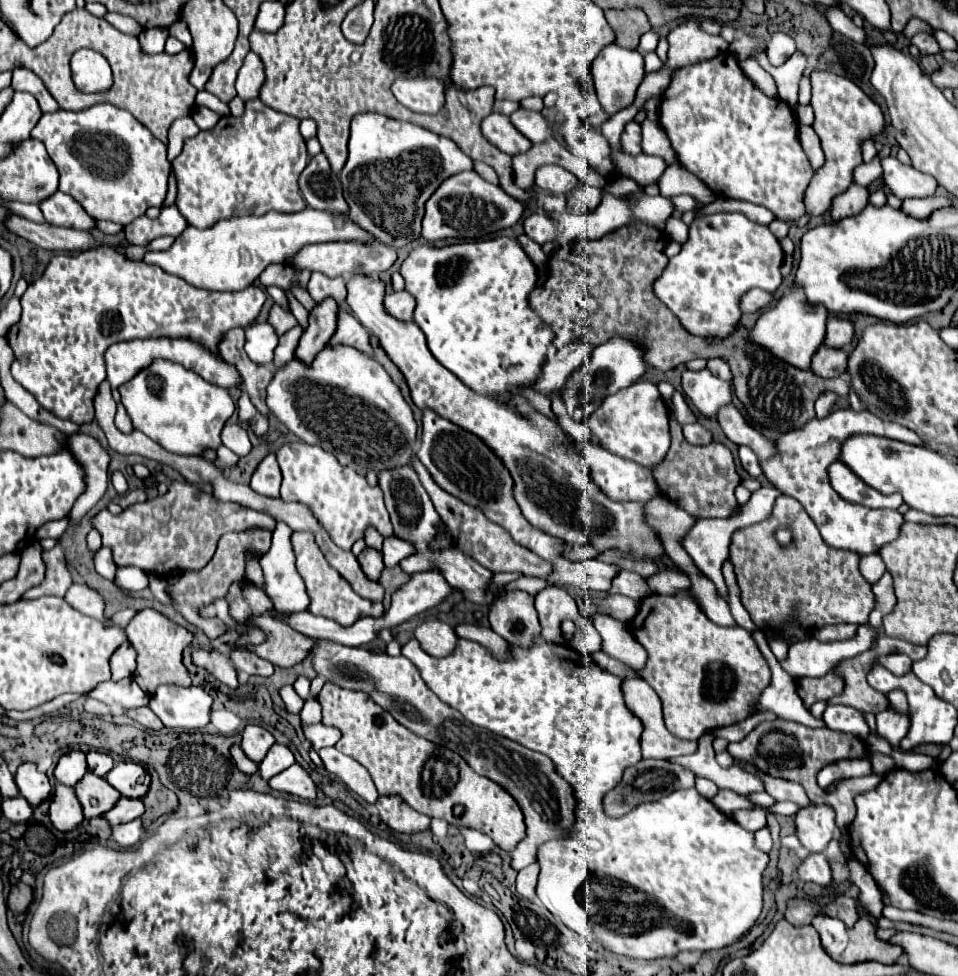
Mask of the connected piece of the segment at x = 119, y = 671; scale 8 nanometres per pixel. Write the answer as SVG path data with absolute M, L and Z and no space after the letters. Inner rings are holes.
M129 642L121 644L113 652L113 658L111 658L111 674L113 674L113 680L121 680L125 676L131 676L133 670L135 670L135 658L137 658L137 652L129 646Z

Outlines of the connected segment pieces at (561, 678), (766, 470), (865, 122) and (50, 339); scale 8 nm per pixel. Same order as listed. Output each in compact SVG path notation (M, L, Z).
M537 636L529 648L521 648L521 646L509 644L509 654L511 654L509 660L497 660L495 656L491 656L491 652L485 646L481 646L477 642L471 642L471 640L467 640L467 646L457 646L445 658L433 658L429 654L425 654L415 638L411 638L403 646L401 652L417 666L417 670L421 672L421 678L425 680L425 684L445 704L453 706L469 722L473 722L473 724L477 724L481 728L487 728L487 730L491 730L491 732L495 732L499 736L505 736L509 740L515 740L515 742L527 746L531 750L547 754L555 762L557 772L569 784L573 784L575 796L579 800L577 824L573 828L573 834L569 838L565 838L565 840L559 840L559 842L545 842L539 848L539 852L537 852L537 862L541 864L541 874L539 874L537 882L537 896L553 912L553 916L557 920L565 924L569 929L579 932L581 936L593 936L593 938L597 938L607 950L611 950L615 954L629 956L629 958L641 958L641 960L645 960L649 956L653 956L651 960L665 958L665 956L677 956L683 950L699 950L699 952L717 950L717 948L723 948L723 946L729 946L729 944L737 942L743 934L747 934L751 930L751 926L757 922L757 918L759 918L759 914L763 910L763 880L761 878L763 878L763 870L765 870L765 866L769 862L769 858L767 858L765 852L757 852L753 848L753 834L751 832L743 830L735 820L729 820L721 810L717 810L695 788L691 788L691 790L677 790L677 792L669 794L667 798L661 798L661 800L655 800L655 802L643 802L637 808L633 808L629 814L625 814L625 816L621 816L617 820L605 814L605 810L603 810L603 798L605 798L605 794L611 792L621 782L625 768L635 766L642 759L641 746L639 746L641 720L635 714L629 714L629 710L627 710L627 706L623 702L623 694L621 694L621 682L623 680L619 676L613 676L611 672L599 668L587 652L583 652L579 648L573 648L573 646L565 646L565 644L547 642L543 636Z
M841 408L841 410L833 410L823 420L813 418L801 430L793 430L789 434L781 436L777 440L777 448L781 450L781 454L777 454L777 458L761 464L763 474L767 476L767 480L773 486L777 486L783 494L793 496L795 500L799 500L803 504L803 508L807 510L809 518L815 522L819 534L827 546L851 550L851 552L857 552L859 556L879 552L881 546L893 542L903 524L903 516L897 510L873 510L873 508L865 508L861 504L847 502L833 490L833 486L829 482L827 466L837 460L837 450L841 450L841 438L849 438L849 434L861 434L861 432L909 442L915 446L925 446L925 442L921 442L921 438L913 430L903 428L897 422L881 420L865 408L859 412L855 412L851 408Z
M815 70L811 72L811 86L813 98L811 106L815 110L813 128L821 138L821 146L825 152L825 164L819 168L805 192L805 206L807 212L813 216L825 214L835 196L843 194L853 180L853 170L863 162L861 160L861 142L865 138L873 138L875 134L883 132L885 118L881 108L851 80L841 78L831 72Z
M85 250L77 254L53 256L45 272L33 282L21 298L21 320L9 330L7 342L15 354L11 364L13 378L29 390L37 402L55 416L67 418L77 424L93 420L93 398L99 384L105 380L103 352L113 342L135 338L159 338L159 336L183 336L193 338L213 352L217 352L217 338L235 326L249 326L265 302L265 292L257 286L249 286L237 292L215 292L195 288L179 276L167 274L155 264L129 260L125 254L113 250Z

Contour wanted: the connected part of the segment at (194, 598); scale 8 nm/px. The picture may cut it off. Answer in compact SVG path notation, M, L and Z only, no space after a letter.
M249 528L249 530L243 530L243 532L223 534L213 560L207 566L203 566L201 570L191 570L177 584L171 584L173 598L175 598L175 604L173 604L175 610L179 614L183 614L191 624L201 628L211 640L223 636L227 632L225 622L221 622L219 618L201 618L201 616L197 616L197 606L205 606L207 602L215 602L217 598L227 594L227 590L233 582L245 578L245 550L253 548L253 550L265 554L271 546L271 534L273 532L267 530L267 528Z

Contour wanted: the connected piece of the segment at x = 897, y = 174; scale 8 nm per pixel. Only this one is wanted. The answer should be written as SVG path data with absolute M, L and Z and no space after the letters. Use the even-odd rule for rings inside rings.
M893 156L881 158L883 166L883 180L889 190L899 198L927 198L933 196L937 190L937 182L931 176L915 170L913 166L901 164Z

